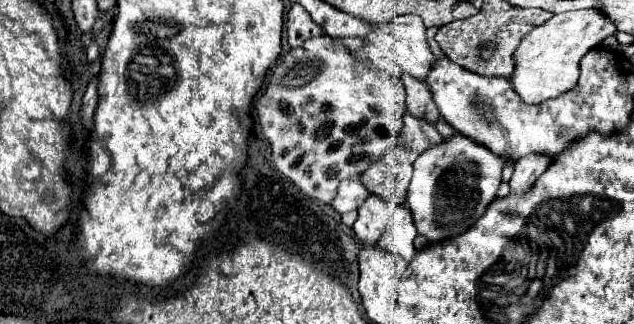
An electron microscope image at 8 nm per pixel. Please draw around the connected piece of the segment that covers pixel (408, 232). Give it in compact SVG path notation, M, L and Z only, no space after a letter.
M403 205L393 209L393 225L389 227L389 231L383 235L383 239L377 243L381 249L387 249L391 253L401 255L407 263L413 259L415 247L413 247L413 239L417 237L417 229L413 225L411 213L409 209L405 209Z

